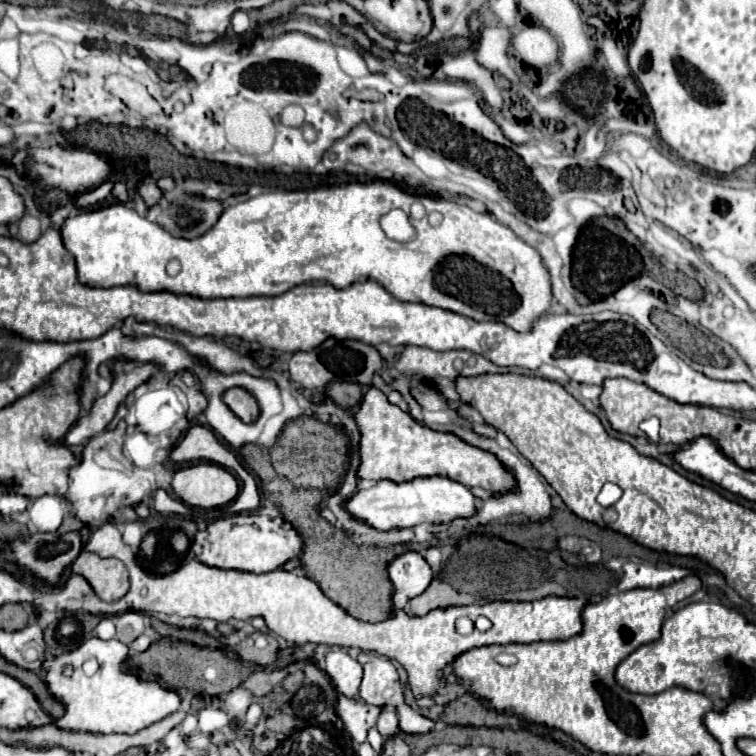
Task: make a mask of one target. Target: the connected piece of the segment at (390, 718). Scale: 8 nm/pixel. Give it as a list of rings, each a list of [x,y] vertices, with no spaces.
[[[394,709],[382,711],[382,715],[380,715],[380,719],[378,719],[376,729],[378,729],[386,739],[394,737],[394,735],[396,735],[396,731],[398,731],[398,717],[396,717],[396,711],[394,711]]]

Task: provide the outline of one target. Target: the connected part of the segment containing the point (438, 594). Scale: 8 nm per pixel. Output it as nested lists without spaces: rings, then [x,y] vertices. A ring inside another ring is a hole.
[[[434,579],[422,595],[418,595],[410,601],[408,611],[414,613],[414,615],[424,615],[424,613],[438,609],[438,607],[444,609],[444,607],[450,607],[450,605],[470,605],[470,603],[476,603],[474,595],[458,591],[442,579]]]

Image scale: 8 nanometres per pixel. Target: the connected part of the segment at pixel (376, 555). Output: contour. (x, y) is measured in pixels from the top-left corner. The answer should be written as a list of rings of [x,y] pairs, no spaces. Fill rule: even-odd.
[[[244,445],[240,449],[246,463],[256,471],[262,481],[262,491],[272,499],[272,503],[282,511],[284,519],[290,521],[298,533],[304,537],[304,553],[300,561],[304,563],[306,575],[320,585],[320,589],[340,607],[344,607],[350,615],[360,621],[380,623],[392,617],[392,581],[388,581],[388,561],[392,557],[400,557],[400,553],[408,551],[408,545],[390,545],[390,547],[358,547],[348,541],[348,535],[342,529],[332,529],[324,517],[320,517],[320,501],[328,493],[324,491],[308,491],[294,489],[286,477],[280,477],[272,465],[268,449],[262,445]]]

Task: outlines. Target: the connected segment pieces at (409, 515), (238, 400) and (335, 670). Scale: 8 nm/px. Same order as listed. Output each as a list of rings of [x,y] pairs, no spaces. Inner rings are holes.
[[[418,477],[404,483],[394,481],[380,481],[372,489],[360,489],[354,493],[348,503],[348,511],[364,519],[368,525],[376,529],[392,529],[392,527],[414,527],[420,523],[448,523],[456,517],[468,517],[476,511],[476,497],[470,493],[468,487],[450,481],[446,477]]]
[[[228,389],[228,393],[224,393],[224,403],[230,407],[232,413],[236,413],[236,417],[240,417],[244,423],[254,423],[256,417],[260,415],[258,409],[258,401],[252,397],[252,393],[248,393],[246,389]]]
[[[332,647],[324,655],[324,661],[326,661],[326,673],[334,681],[336,689],[348,697],[356,697],[358,683],[362,679],[362,665],[358,663],[358,659],[354,659],[340,647]]]

